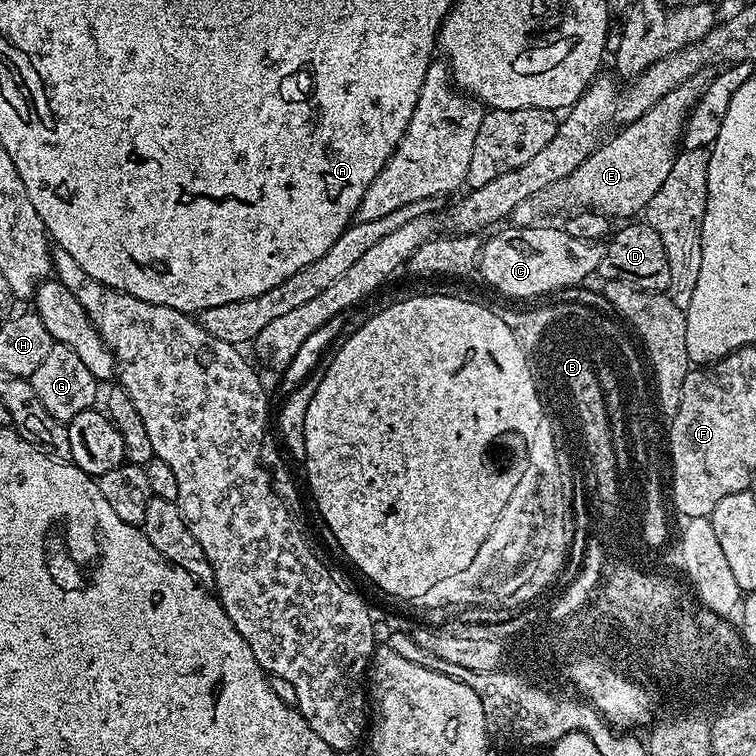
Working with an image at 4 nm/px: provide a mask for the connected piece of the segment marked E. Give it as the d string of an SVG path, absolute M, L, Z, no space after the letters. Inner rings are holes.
M707 71L699 72L694 74L694 78L682 82L682 86L670 90L670 94L666 94L666 98L658 98L658 102L654 102L654 106L650 110L646 110L646 114L642 114L642 118L638 118L632 124L624 125L611 138L605 139L600 147L590 154L590 158L586 162L582 162L582 166L578 166L578 170L574 170L574 174L570 174L562 182L558 182L553 188L548 189L547 192L518 205L512 211L511 223L517 228L527 228L533 222L539 221L536 219L547 208L579 210L585 206L596 212L605 212L610 218L617 218L616 216L639 217L636 215L639 212L641 215L647 209L650 198L654 198L654 194L658 194L662 182L666 182L667 176L670 175L670 166L674 166L678 149L682 144L684 124L688 120L688 115L692 113L692 107L696 105L698 98L706 90L709 79Z

